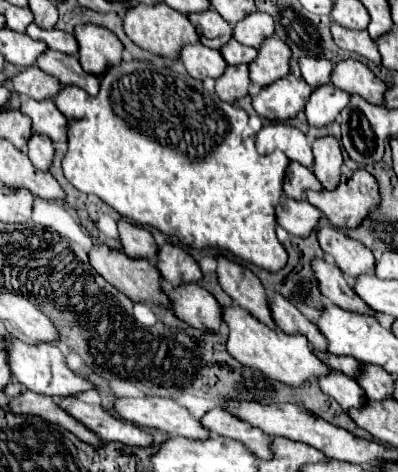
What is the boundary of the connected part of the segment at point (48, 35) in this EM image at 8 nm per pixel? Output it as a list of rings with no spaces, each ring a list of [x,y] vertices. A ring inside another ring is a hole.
[[[30,24],[28,26],[28,36],[34,38],[34,40],[42,40],[48,44],[48,48],[52,50],[58,50],[58,52],[64,52],[64,54],[70,54],[70,56],[76,56],[78,54],[78,42],[72,34],[66,34],[66,32],[60,32],[60,30],[42,30],[38,28],[36,24]]]

